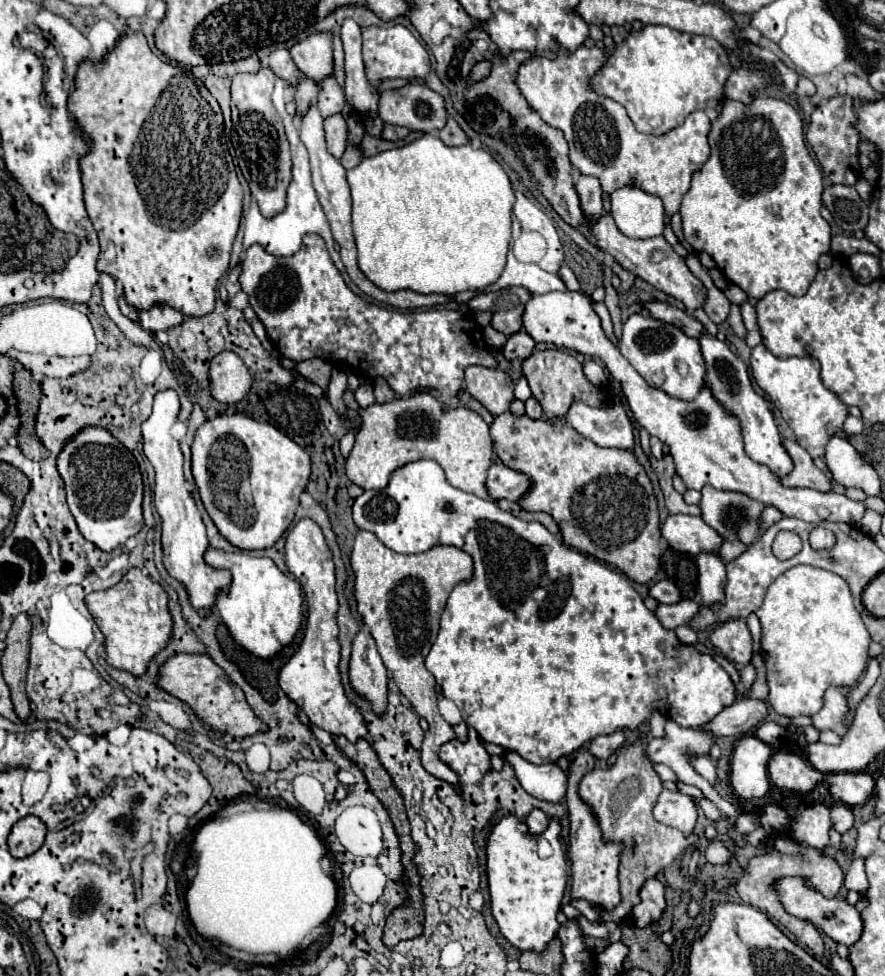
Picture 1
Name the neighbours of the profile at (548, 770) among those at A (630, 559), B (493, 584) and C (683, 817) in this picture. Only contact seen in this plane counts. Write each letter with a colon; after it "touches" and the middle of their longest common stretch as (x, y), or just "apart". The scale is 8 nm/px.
A: apart
B: touches (527, 759)
C: apart

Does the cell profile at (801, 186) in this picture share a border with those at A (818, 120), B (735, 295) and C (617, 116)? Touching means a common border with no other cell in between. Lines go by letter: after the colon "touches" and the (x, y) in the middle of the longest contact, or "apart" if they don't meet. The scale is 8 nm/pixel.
A: touches (820, 168)
B: touches (740, 288)
C: touches (700, 167)

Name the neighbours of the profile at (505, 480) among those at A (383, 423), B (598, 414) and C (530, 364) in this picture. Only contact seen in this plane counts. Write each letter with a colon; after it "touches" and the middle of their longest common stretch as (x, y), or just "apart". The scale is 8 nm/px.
A: touches (485, 480)
B: apart
C: apart

